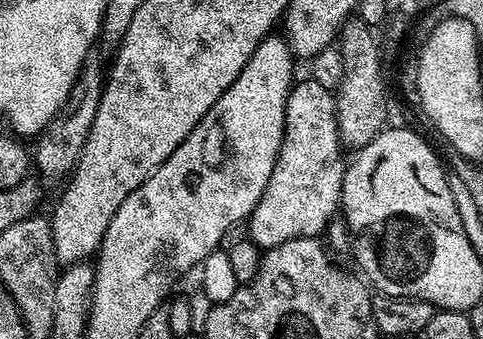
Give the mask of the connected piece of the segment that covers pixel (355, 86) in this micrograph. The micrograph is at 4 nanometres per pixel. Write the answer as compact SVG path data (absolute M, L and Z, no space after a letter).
M352 18L343 23L337 37L339 53L343 55L343 77L335 93L335 117L339 139L348 149L358 150L382 132L387 116L387 92L383 89L383 68L379 65L379 44L372 25Z

